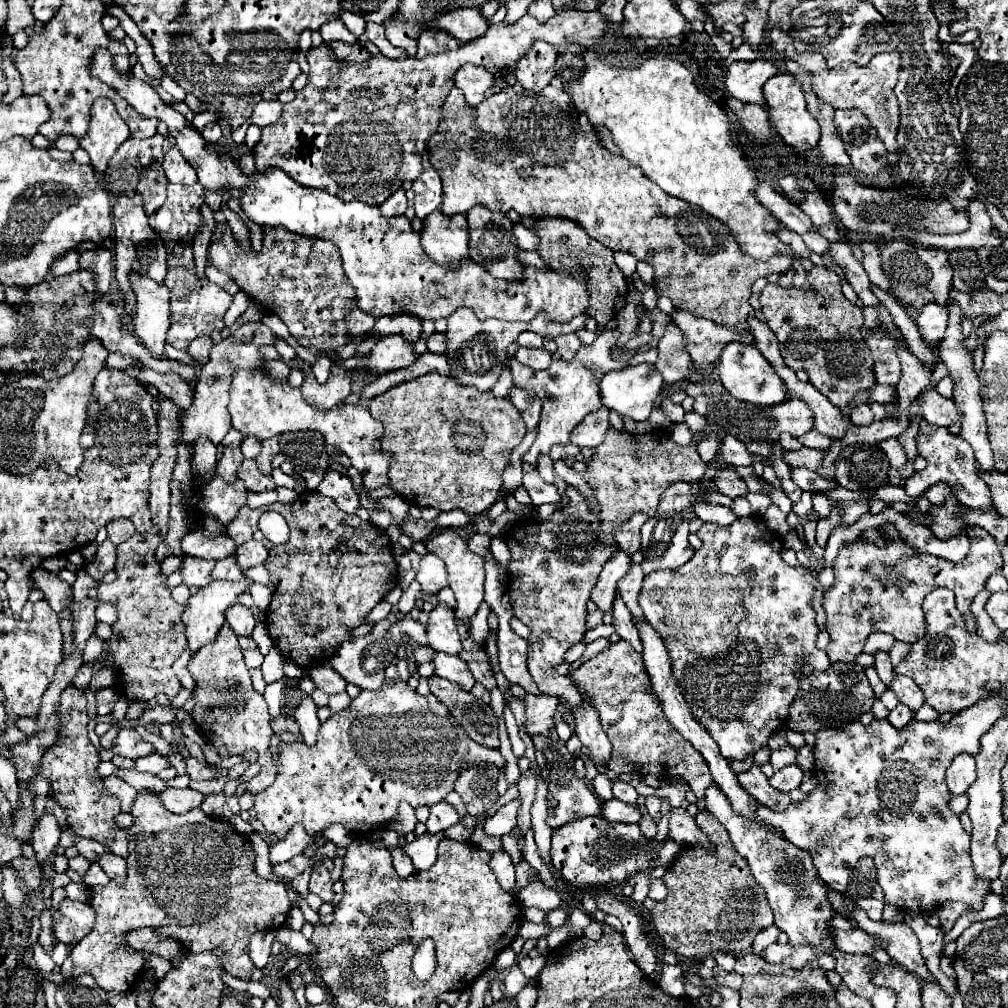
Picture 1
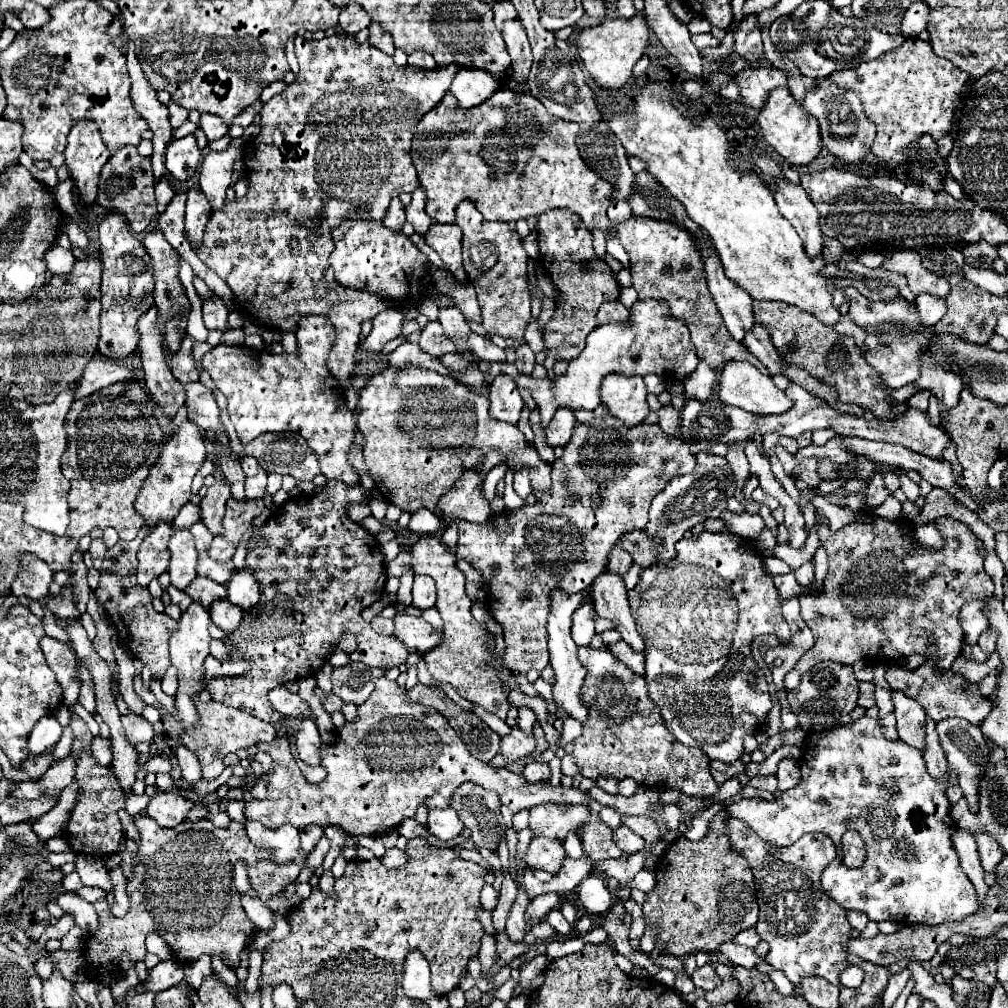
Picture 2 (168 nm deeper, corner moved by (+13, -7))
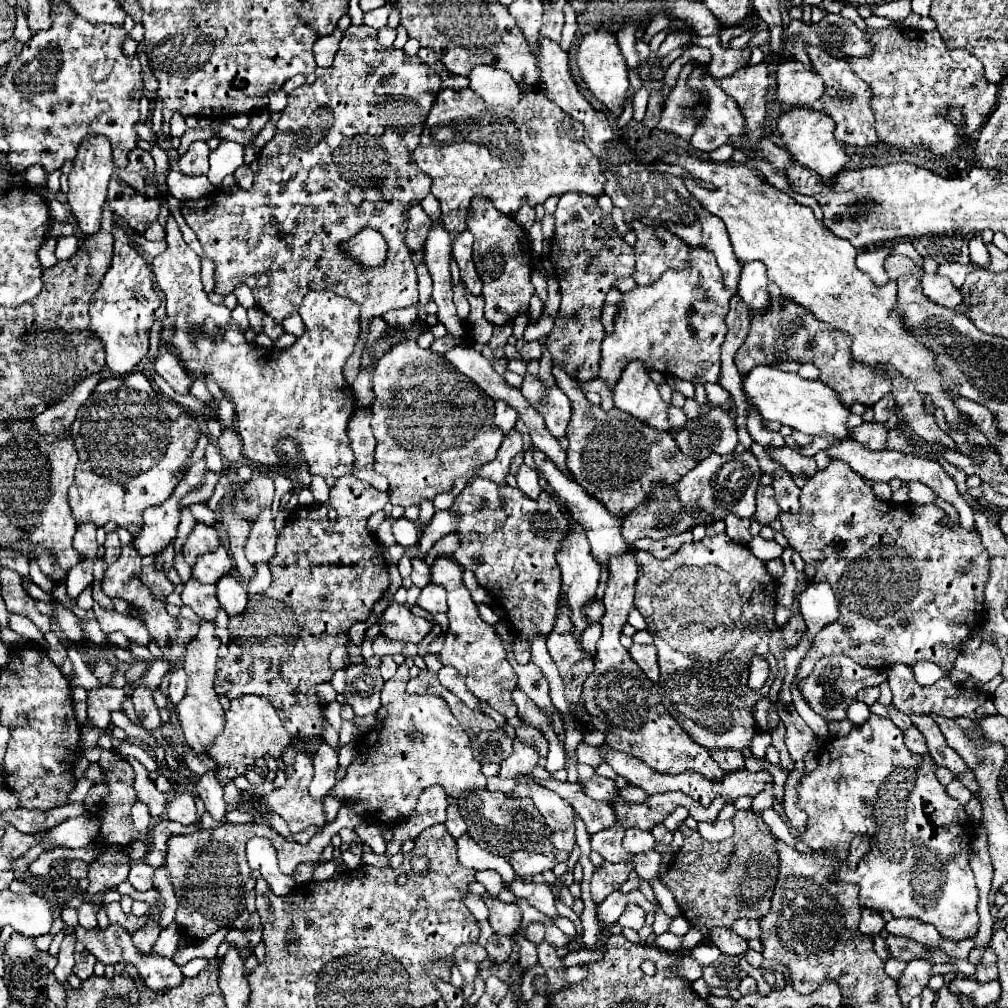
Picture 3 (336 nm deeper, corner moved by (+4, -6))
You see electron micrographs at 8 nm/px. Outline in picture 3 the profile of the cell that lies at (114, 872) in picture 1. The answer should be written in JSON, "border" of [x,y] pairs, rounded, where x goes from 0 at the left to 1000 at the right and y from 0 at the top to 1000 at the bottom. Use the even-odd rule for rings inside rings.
{"border":[[[137,855],[129,861],[129,867],[127,867],[127,875],[135,881],[135,883],[149,883],[151,881],[151,865],[153,861],[143,857],[143,855]]]}

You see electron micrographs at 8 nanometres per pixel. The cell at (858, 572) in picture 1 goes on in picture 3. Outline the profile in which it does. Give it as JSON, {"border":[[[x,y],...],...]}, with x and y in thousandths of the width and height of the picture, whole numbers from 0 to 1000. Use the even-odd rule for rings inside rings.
{"border":[[[823,456],[821,464],[817,466],[812,466],[804,476],[802,480],[796,484],[796,490],[794,490],[794,498],[796,498],[796,510],[774,510],[774,516],[776,516],[776,530],[780,532],[780,536],[784,538],[784,542],[796,552],[796,556],[800,558],[800,569],[804,575],[819,575],[823,577],[825,585],[829,587],[829,593],[831,593],[831,601],[833,601],[833,613],[829,615],[833,621],[839,623],[839,631],[810,631],[808,633],[808,639],[804,643],[804,647],[800,649],[800,653],[796,655],[794,663],[792,663],[792,669],[790,669],[790,675],[798,675],[806,663],[808,663],[808,657],[813,655],[815,651],[823,651],[823,649],[837,649],[841,653],[845,653],[847,657],[851,657],[853,661],[859,661],[859,663],[879,663],[879,661],[885,661],[889,657],[895,657],[899,661],[907,661],[909,657],[913,655],[923,655],[927,659],[931,659],[937,667],[944,665],[944,659],[948,655],[948,651],[952,649],[952,639],[956,633],[960,633],[962,629],[968,627],[970,619],[976,615],[976,603],[974,603],[974,597],[976,597],[976,591],[974,591],[974,585],[976,585],[976,577],[980,575],[980,548],[974,544],[972,540],[972,534],[970,534],[970,528],[968,526],[958,526],[954,524],[952,520],[948,522],[942,522],[942,520],[935,520],[935,506],[929,502],[929,500],[917,500],[917,502],[905,502],[899,498],[899,504],[895,500],[885,500],[885,498],[877,498],[877,496],[871,496],[867,490],[865,490],[865,484],[857,480],[857,476],[837,458],[837,456]]]}

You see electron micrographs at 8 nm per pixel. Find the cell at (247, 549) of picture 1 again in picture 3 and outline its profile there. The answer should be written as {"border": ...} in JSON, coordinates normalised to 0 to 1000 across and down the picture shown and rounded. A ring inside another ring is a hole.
{"border":[[[216,542],[212,548],[202,550],[198,558],[194,558],[194,563],[190,563],[190,571],[200,579],[212,579],[220,571],[230,569],[230,565],[232,565],[230,554],[226,552],[222,542]]]}

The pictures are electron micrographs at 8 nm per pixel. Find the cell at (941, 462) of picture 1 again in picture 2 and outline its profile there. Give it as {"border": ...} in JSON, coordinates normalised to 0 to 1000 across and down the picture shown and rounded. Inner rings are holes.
{"border":[[[882,491],[870,505],[868,505],[868,509],[872,511],[872,513],[876,513],[876,515],[892,515],[894,513],[894,499],[886,493],[886,491]]]}

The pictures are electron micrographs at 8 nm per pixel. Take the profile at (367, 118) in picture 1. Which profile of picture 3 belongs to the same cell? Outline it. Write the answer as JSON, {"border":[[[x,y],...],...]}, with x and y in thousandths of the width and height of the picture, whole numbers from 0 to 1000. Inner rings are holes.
{"border":[[[347,26],[341,30],[331,62],[323,67],[321,75],[286,93],[286,105],[278,111],[276,129],[256,153],[258,173],[252,177],[252,185],[248,188],[234,187],[230,192],[212,188],[196,200],[181,202],[185,222],[194,230],[202,252],[212,260],[212,292],[222,294],[234,282],[244,282],[250,288],[254,304],[274,319],[282,319],[284,310],[296,310],[300,296],[308,288],[331,290],[357,304],[357,333],[351,351],[340,365],[345,381],[353,377],[369,315],[377,315],[385,308],[415,302],[413,266],[405,244],[401,244],[401,208],[427,190],[429,177],[407,157],[437,87],[438,79],[433,69],[415,56],[403,56],[399,50],[379,46],[369,26]],[[359,226],[375,228],[385,242],[385,260],[373,268],[353,264],[337,246],[339,240]]]}

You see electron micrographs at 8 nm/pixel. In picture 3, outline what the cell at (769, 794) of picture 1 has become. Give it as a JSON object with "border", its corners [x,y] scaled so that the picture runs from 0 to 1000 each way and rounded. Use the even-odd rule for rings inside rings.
{"border":[[[710,744],[710,746],[706,746],[706,752],[712,756],[712,760],[720,768],[730,766],[730,764],[738,764],[738,750],[736,750],[736,746],[730,748],[726,744]]]}

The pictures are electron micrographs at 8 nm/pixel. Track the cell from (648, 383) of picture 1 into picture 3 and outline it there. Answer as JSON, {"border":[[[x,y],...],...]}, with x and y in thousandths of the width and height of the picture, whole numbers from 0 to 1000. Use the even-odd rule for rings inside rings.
{"border":[[[625,359],[613,377],[613,383],[607,387],[609,403],[635,415],[647,425],[665,427],[663,421],[663,401],[657,399],[653,383],[647,379],[645,371],[635,363],[635,359]]]}

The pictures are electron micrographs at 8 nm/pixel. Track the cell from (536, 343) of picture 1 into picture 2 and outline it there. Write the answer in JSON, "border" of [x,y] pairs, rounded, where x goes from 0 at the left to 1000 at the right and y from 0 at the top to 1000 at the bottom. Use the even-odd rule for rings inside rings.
{"border":[[[465,197],[453,203],[451,221],[459,227],[459,265],[473,289],[473,297],[477,299],[477,322],[485,332],[497,332],[501,336],[507,334],[513,340],[519,340],[519,330],[527,316],[527,293],[523,287],[523,251],[517,243],[517,235],[513,229],[505,227],[503,221],[483,219]]]}

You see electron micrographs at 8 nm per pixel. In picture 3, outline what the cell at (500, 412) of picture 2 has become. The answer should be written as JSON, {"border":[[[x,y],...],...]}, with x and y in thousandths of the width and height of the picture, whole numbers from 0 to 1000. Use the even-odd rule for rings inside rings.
{"border":[[[492,397],[492,411],[490,411],[490,421],[500,429],[504,431],[510,421],[514,417],[514,409],[510,405],[506,405],[504,401],[500,401],[498,397]]]}

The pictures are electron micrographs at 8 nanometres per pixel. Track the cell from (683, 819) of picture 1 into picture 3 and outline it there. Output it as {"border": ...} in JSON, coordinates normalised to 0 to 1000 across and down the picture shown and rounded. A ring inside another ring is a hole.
{"border":[[[589,770],[587,774],[583,774],[577,780],[579,780],[579,786],[589,794],[609,798],[615,792],[615,784],[611,782],[611,778],[607,774],[603,774],[603,772],[597,772],[597,770]]]}

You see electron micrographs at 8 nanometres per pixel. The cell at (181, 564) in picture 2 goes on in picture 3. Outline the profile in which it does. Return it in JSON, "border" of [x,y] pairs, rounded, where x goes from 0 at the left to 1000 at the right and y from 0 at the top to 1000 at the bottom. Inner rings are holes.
{"border":[[[194,520],[183,540],[183,546],[181,546],[181,552],[183,556],[192,562],[194,556],[204,550],[204,548],[210,548],[214,542],[218,540],[218,530],[212,526],[212,524],[206,524],[202,520]]]}

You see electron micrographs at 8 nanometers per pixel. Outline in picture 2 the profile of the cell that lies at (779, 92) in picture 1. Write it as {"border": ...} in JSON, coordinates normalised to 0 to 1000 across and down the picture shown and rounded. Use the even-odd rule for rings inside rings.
{"border":[[[773,86],[765,90],[759,106],[753,112],[753,124],[757,130],[759,140],[785,164],[803,164],[809,160],[809,156],[814,152],[814,132],[813,122],[807,114],[801,112],[799,106],[793,106],[793,102],[787,98],[783,88]]]}

